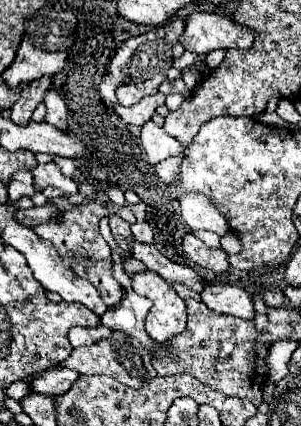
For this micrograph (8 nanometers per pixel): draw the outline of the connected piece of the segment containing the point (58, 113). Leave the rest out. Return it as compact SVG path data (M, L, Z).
M49 90L45 96L45 106L47 106L47 114L43 118L43 122L65 130L67 128L67 106L59 94L59 90Z

